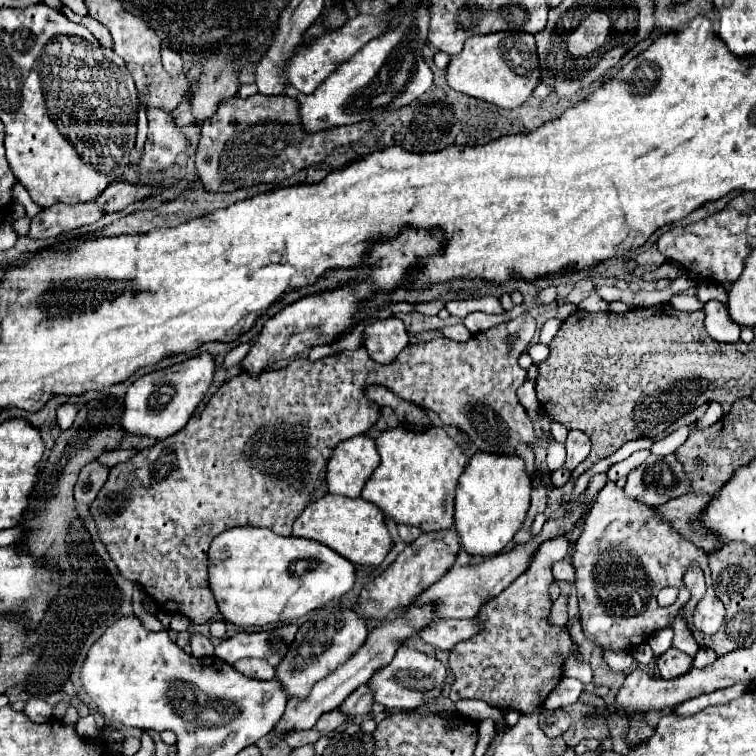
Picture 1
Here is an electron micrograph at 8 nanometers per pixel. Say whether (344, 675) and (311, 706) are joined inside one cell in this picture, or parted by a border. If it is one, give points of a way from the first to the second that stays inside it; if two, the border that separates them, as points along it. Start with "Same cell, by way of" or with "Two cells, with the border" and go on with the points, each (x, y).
Same cell, by way of (312, 704)

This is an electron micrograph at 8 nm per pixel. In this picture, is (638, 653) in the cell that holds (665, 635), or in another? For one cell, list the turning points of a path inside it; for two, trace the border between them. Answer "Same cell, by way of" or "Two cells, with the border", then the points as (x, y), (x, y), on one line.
Two cells, with the border (646, 641), (649, 643), (649, 646), (651, 646), (651, 648), (653, 649), (653, 652), (655, 653), (655, 658)

